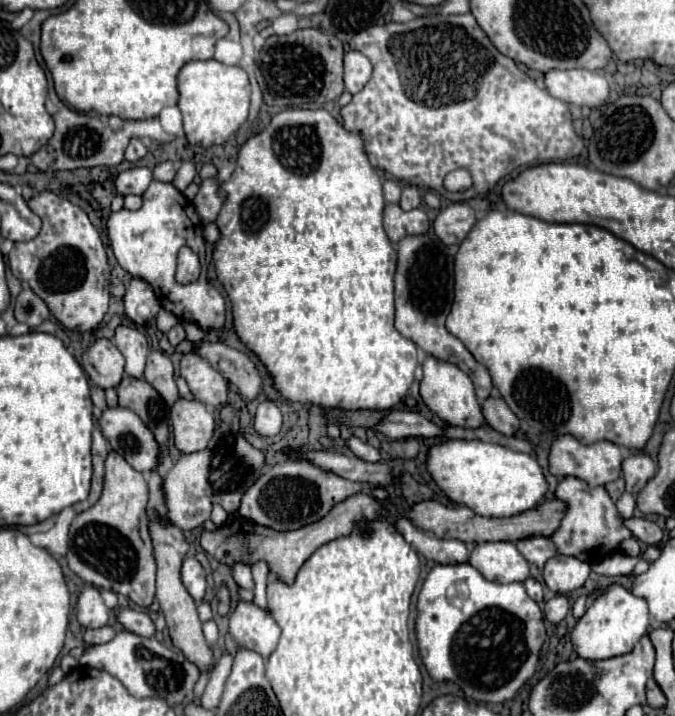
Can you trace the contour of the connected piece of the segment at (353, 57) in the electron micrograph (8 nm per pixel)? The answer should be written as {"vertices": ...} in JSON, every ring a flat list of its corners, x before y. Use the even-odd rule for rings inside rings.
{"vertices":[[349,51,345,53,345,89,349,93,359,93,367,81,371,79,373,65,371,61,359,53,359,51]]}

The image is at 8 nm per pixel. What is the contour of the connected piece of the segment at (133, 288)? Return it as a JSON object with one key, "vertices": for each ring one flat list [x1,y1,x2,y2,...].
{"vertices":[[131,279,129,283,129,291,123,297,125,303,125,313,129,315,129,319,133,319,137,325,145,325,147,321,151,321,161,305,157,301,157,297,153,295,153,289,149,287,149,283,145,283,143,279]]}

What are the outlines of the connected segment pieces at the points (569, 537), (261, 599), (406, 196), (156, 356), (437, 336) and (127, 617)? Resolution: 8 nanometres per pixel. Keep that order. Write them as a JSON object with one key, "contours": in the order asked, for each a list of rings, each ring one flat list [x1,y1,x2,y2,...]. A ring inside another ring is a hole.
{"contours":[[[565,477,557,485,555,491,557,499,563,499,569,503,569,511,565,513,565,519,561,521,561,527,551,535,553,543,557,545,557,551,561,555,571,555,587,563,599,563,603,557,617,551,619,543,627,537,631,537,631,531,621,525,621,515,615,509,613,499,609,497,605,487,589,487,583,479,577,477]],[[253,563,251,569,253,569,253,581,255,581,255,589,253,589,255,591,255,599,253,599,253,603,257,603,259,607,265,607,267,605,265,585,271,579,271,569,265,563]],[[405,185,399,207,403,211,411,211,411,209,417,209,419,205,421,205,421,193,419,193,419,189,417,187,411,187,411,185]],[[151,351,145,367,145,381,157,389,157,393,165,399,165,403,171,407,177,399,177,385,175,385,175,371,171,359,161,351]],[[407,235,399,243,399,259,395,273,395,327,397,331,421,347,427,355,457,365,475,383,479,401,489,399,491,375,485,365,477,363,465,345,447,331,445,319,453,303,453,257,435,235]],[[115,607,113,609,117,621,123,625,123,629,141,635,141,637,151,637,155,633,155,625,151,617,143,611,135,611,131,607]]]}

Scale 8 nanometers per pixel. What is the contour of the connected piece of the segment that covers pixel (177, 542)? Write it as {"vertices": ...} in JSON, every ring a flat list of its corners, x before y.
{"vertices":[[157,519,151,521,149,525,151,539,153,539,153,549,155,549,155,559,157,559,157,601,161,603,161,611,167,619,167,629,173,639,173,645,193,663,199,667,199,671,213,671,215,667,215,655,213,649,207,645,205,635,201,631,201,621,197,617,197,607,193,597,187,593,187,589,181,583,179,571,181,571,181,561,185,553,189,551,189,543,181,529,173,525,161,525]]}

